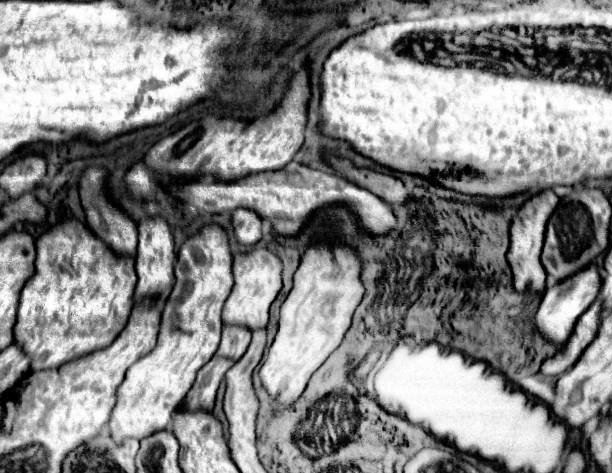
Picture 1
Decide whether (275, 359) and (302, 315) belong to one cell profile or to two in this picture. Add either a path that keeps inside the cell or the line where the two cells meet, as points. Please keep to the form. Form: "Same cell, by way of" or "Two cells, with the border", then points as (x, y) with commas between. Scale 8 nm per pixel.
Same cell, by way of (297, 341)

